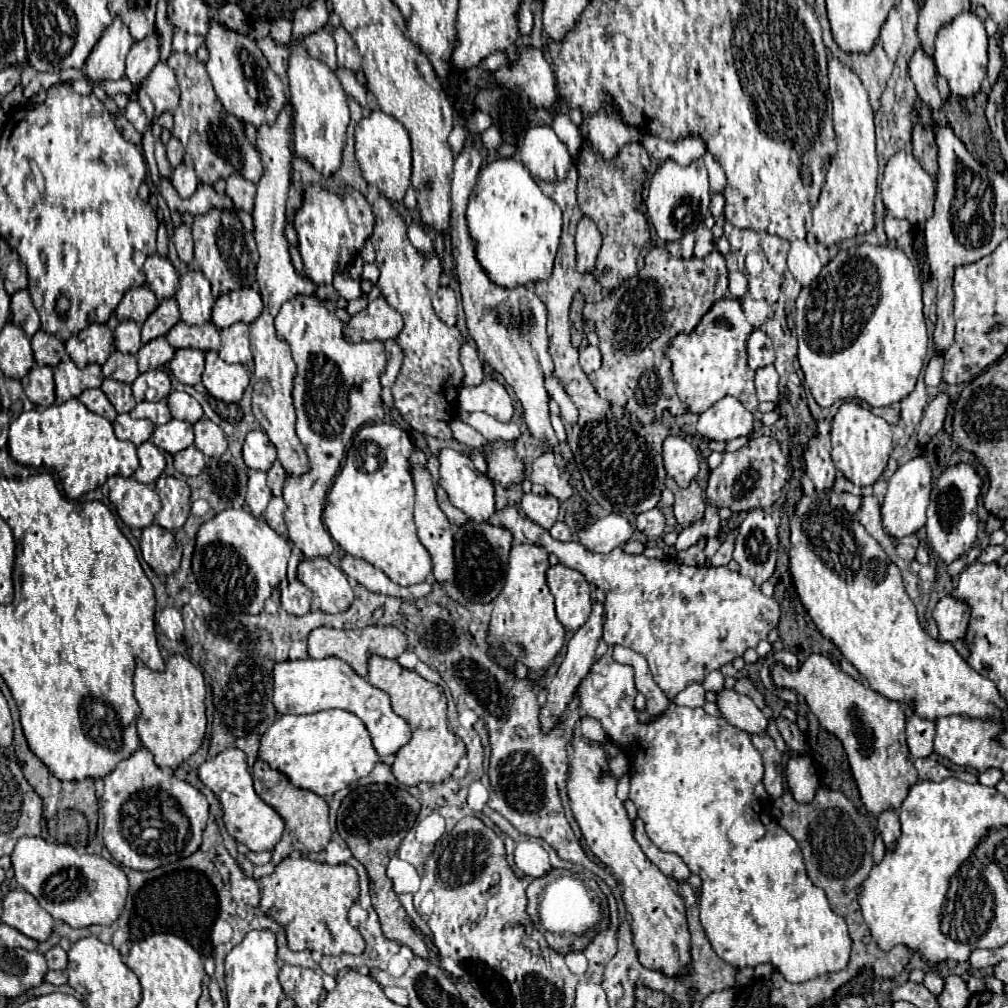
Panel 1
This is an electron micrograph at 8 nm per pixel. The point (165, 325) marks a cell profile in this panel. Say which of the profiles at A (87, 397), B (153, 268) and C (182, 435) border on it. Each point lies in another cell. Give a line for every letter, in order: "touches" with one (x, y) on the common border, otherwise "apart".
A: apart
B: touches (166, 298)
C: apart

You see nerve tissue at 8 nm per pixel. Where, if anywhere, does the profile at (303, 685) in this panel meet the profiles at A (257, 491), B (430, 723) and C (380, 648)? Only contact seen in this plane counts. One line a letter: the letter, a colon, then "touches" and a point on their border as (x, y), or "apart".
A: apart
B: touches (394, 711)
C: touches (343, 662)

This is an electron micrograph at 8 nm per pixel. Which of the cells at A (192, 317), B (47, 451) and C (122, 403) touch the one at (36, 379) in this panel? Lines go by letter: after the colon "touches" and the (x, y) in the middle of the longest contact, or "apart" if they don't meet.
A: apart
B: touches (46, 406)
C: apart

